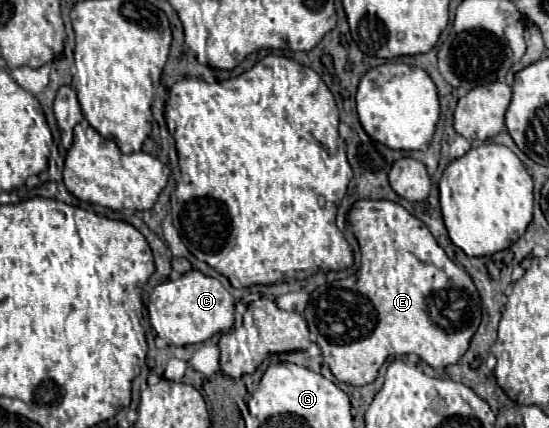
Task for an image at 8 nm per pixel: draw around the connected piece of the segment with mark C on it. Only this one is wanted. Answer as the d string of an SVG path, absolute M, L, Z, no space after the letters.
M192 269L178 279L166 279L154 287L148 299L148 315L160 339L168 345L184 347L228 331L234 325L234 299L218 279Z

